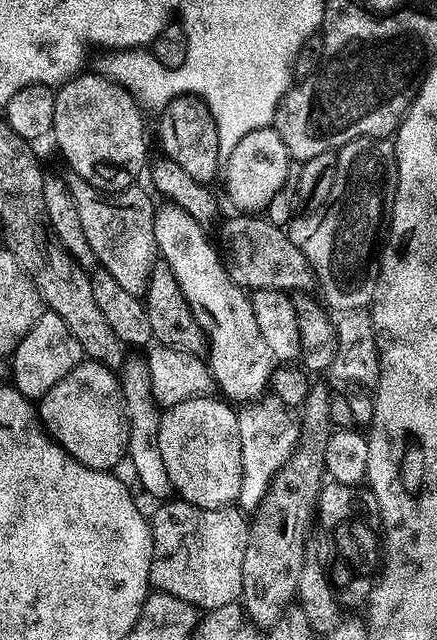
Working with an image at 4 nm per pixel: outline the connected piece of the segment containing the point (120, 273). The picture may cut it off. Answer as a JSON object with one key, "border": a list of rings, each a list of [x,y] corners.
{"border":[[[68,170],[65,173],[62,179],[78,210],[78,219],[86,233],[86,242],[90,242],[90,250],[94,250],[97,265],[125,290],[130,290],[130,294],[140,296],[148,287],[148,276],[158,259],[154,222],[148,221],[149,214],[154,211],[151,198],[140,186],[126,188],[123,192],[105,192],[83,180],[76,172]]]}

